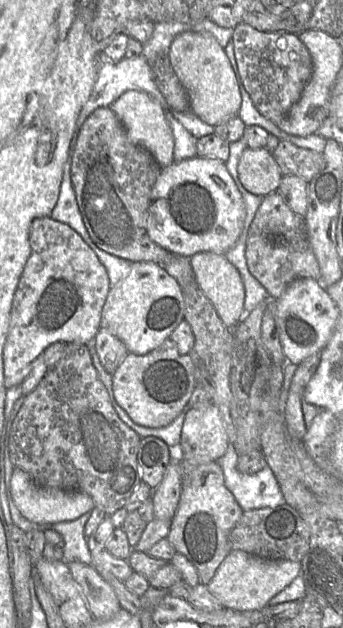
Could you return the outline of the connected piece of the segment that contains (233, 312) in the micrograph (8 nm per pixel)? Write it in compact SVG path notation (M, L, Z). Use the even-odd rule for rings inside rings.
M213 252L196 253L189 261L199 288L211 302L224 325L232 330L245 315L245 289L238 270L225 255Z

